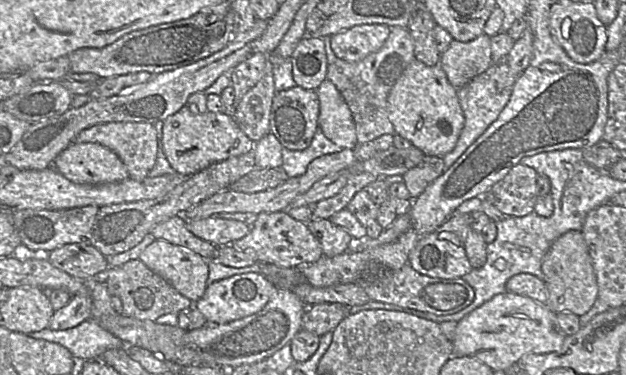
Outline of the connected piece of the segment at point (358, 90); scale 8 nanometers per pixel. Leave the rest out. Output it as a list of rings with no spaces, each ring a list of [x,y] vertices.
[[[394,26],[390,27],[390,34],[378,51],[360,61],[348,62],[337,58],[328,65],[326,78],[339,90],[352,113],[358,144],[371,142],[384,134],[395,134],[388,117],[388,94],[414,58],[414,44],[408,28]]]

